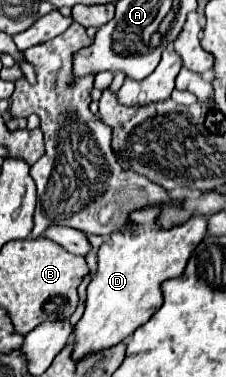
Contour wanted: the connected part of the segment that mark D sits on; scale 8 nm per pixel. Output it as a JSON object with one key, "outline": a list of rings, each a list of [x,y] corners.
{"outline":[[[157,206],[131,212],[129,220],[135,222],[135,228],[111,234],[109,242],[99,248],[99,268],[87,286],[87,306],[73,330],[75,360],[123,342],[145,324],[163,306],[161,284],[185,270],[191,252],[207,234],[207,216],[195,214],[185,224],[165,230],[157,224],[159,214],[161,208]]]}

